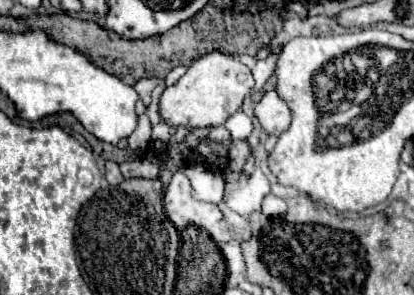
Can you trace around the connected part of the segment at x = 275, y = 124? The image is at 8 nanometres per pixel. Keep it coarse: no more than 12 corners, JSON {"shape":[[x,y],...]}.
{"shape":[[267,91],[255,105],[255,117],[269,135],[291,125],[289,107]]}

